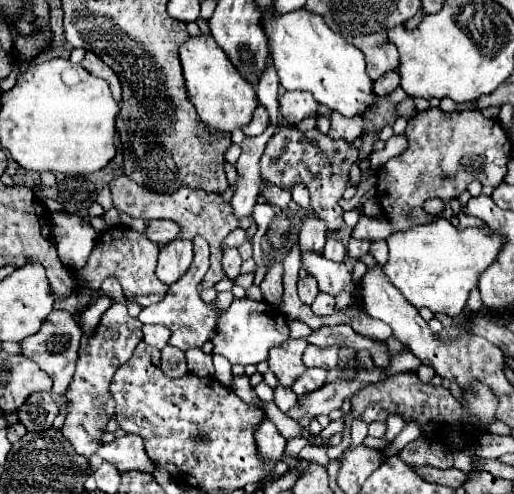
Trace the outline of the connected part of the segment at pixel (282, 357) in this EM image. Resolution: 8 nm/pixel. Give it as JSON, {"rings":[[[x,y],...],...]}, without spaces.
{"rings":[[[288,339],[286,343],[270,349],[268,365],[282,387],[292,387],[294,381],[306,371],[302,363],[302,353],[306,347],[306,339]]]}

